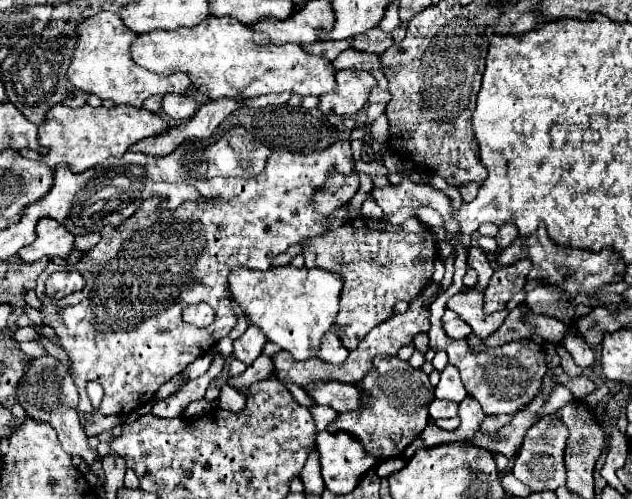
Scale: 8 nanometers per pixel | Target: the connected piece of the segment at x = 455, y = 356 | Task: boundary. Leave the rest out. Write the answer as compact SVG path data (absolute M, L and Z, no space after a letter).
M445 225L447 229L447 243L451 243L455 247L457 259L455 259L455 275L453 275L453 284L443 291L433 303L431 303L431 329L429 329L429 349L433 351L445 351L449 355L449 363L453 367L459 369L461 373L461 381L469 393L469 397L473 397L475 401L479 401L481 409L485 415L507 415L507 413L515 413L523 407L527 407L533 397L539 393L541 387L541 379L547 371L545 365L545 351L543 347L531 343L531 341L523 341L523 343L505 343L501 347L491 347L491 349L481 349L479 353L469 353L467 349L467 341L465 339L451 339L447 337L443 325L441 325L441 317L445 311L445 303L459 293L464 288L463 278L465 275L465 263L467 263L467 255L465 249L459 241L455 241L455 237L459 235L459 227L457 225Z

